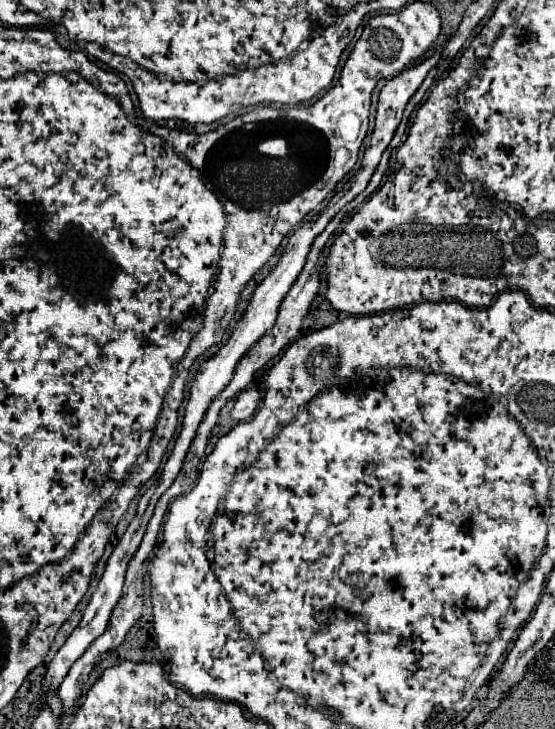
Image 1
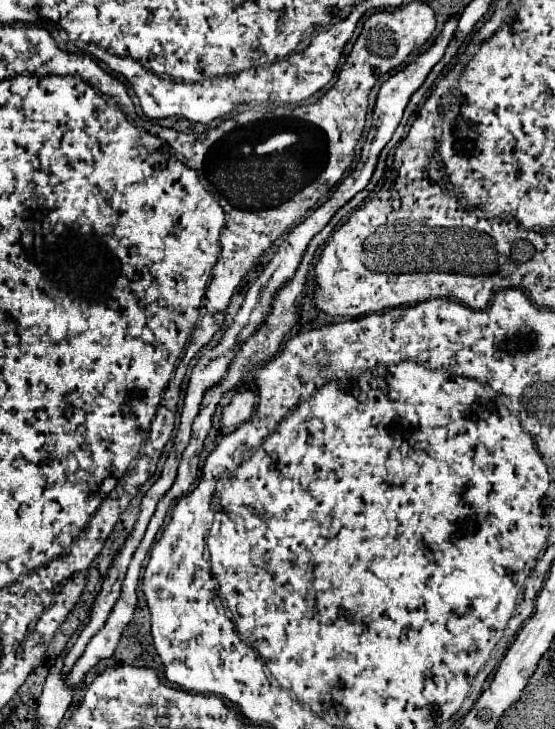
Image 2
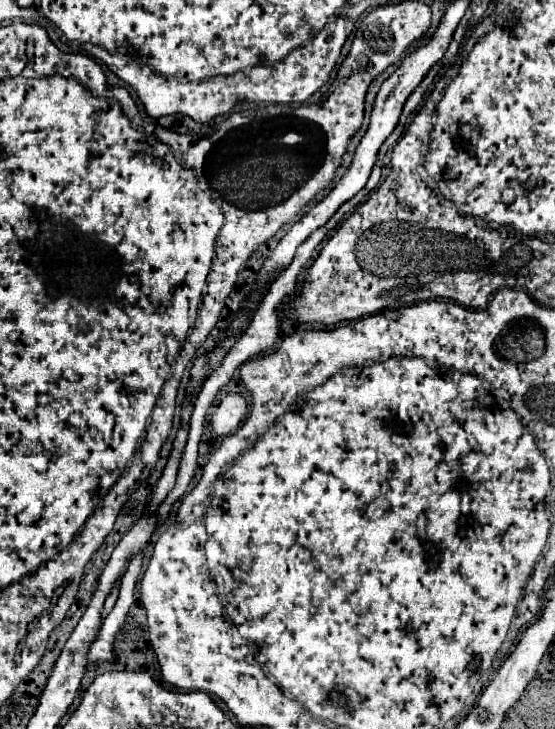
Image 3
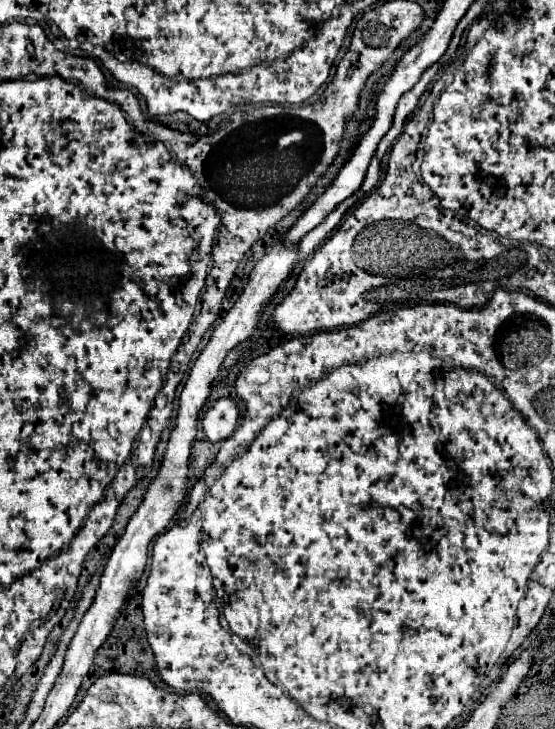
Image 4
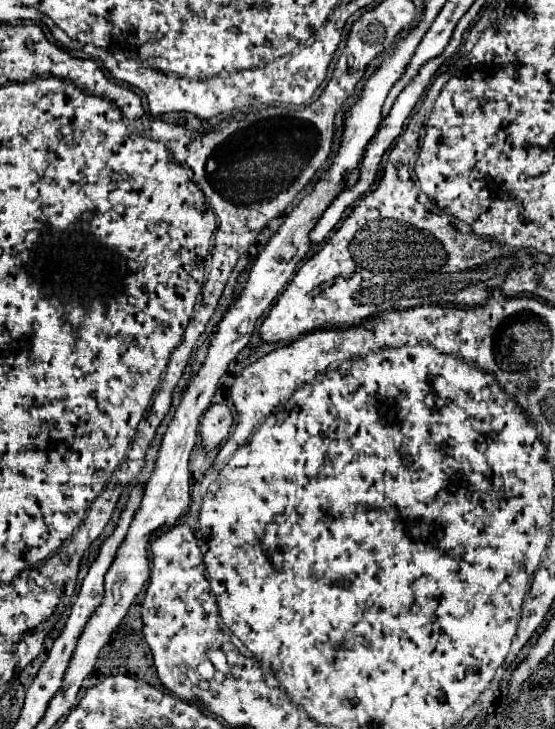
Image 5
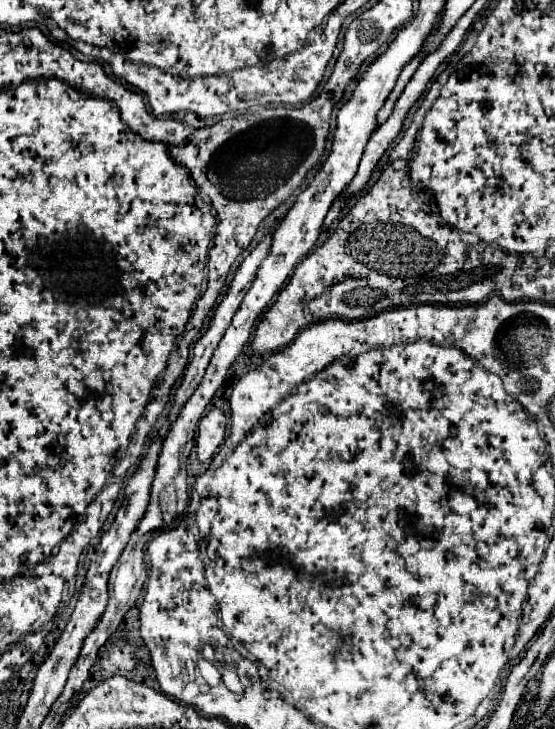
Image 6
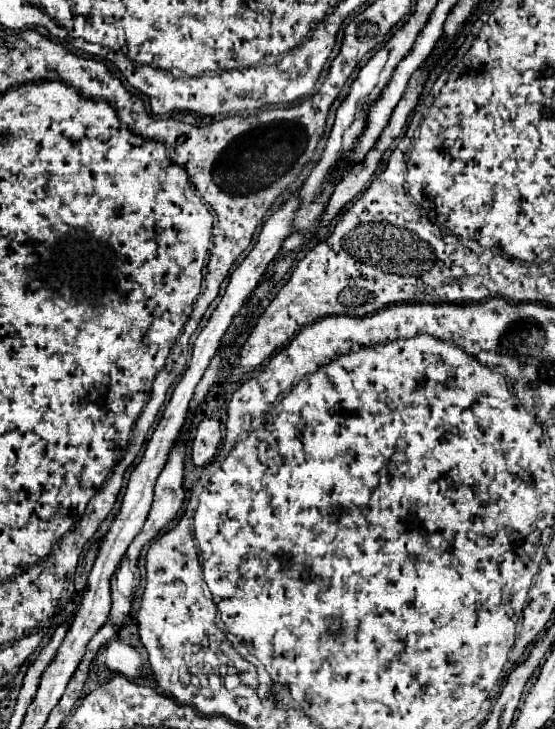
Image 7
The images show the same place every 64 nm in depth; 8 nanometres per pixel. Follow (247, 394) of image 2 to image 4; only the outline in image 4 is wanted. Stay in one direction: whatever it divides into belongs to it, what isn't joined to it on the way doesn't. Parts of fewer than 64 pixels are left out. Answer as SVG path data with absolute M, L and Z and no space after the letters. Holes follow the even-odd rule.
M230 398L216 400L202 416L202 428L210 442L226 440L238 424L238 406Z

